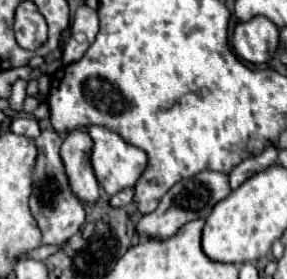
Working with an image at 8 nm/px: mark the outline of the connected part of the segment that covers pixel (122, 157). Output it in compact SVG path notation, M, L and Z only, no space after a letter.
M90 126L86 128L86 132L90 134L94 146L92 146L92 154L90 154L90 162L92 162L92 168L94 168L94 176L98 180L98 184L102 186L102 190L112 196L124 188L132 188L138 180L138 176L144 172L146 168L146 154L128 144L120 134L112 132L110 128L106 126Z

